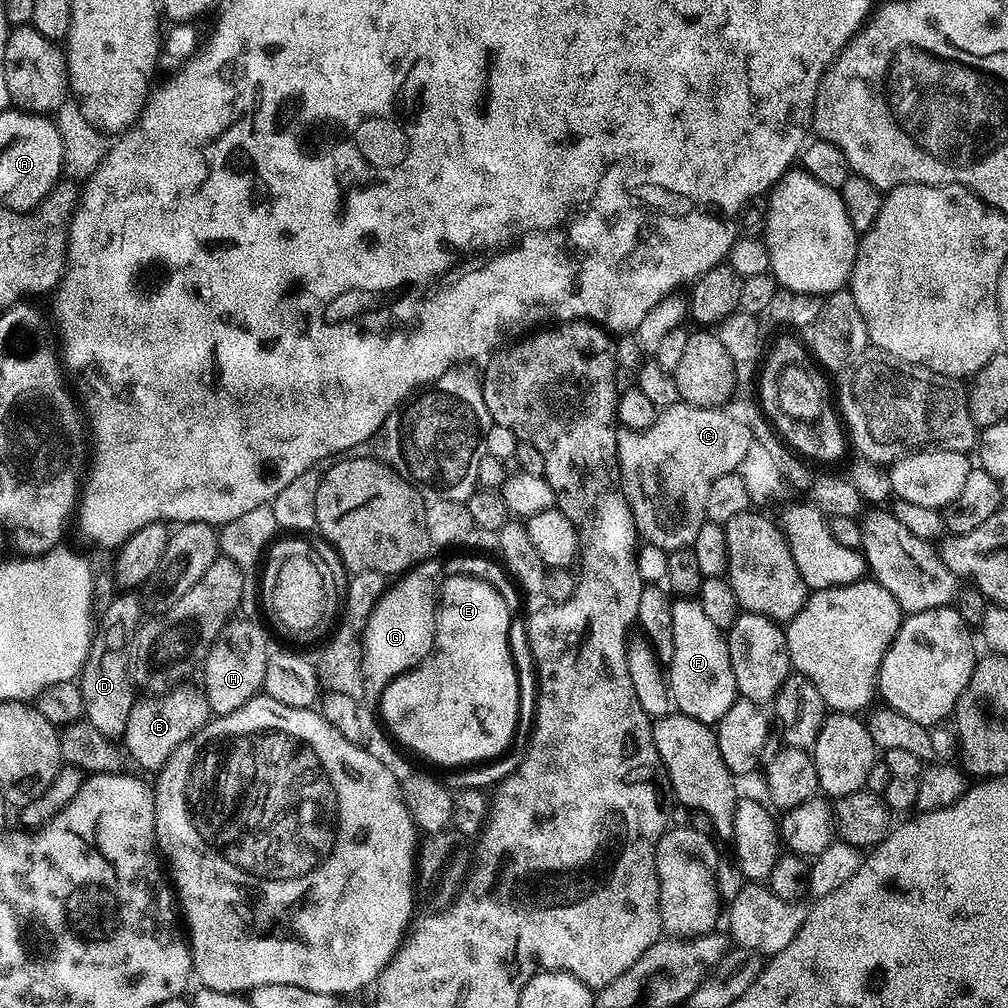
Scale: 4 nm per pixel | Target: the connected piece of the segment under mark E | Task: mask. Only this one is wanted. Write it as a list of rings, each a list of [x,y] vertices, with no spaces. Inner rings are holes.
[[[449,576],[439,585],[436,639],[431,655],[394,677],[385,686],[378,705],[379,719],[405,749],[413,748],[436,764],[476,764],[479,760],[492,760],[507,750],[520,716],[520,676],[508,645],[512,620],[514,614],[502,602],[498,590],[478,578]]]

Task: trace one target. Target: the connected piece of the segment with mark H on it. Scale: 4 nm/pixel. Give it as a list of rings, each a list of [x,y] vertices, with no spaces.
[[[240,619],[229,620],[210,646],[202,665],[204,671],[202,691],[208,699],[209,709],[216,716],[225,716],[238,710],[238,706],[250,702],[250,698],[261,695],[264,687],[270,641],[262,625],[255,624],[252,620]]]

